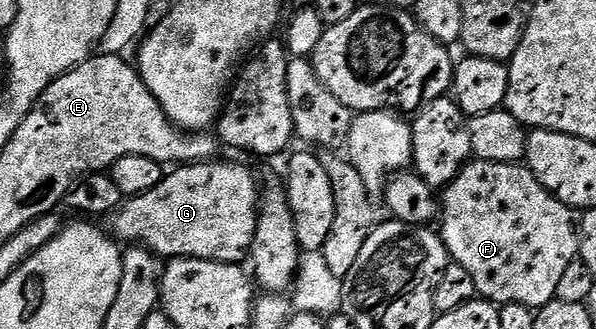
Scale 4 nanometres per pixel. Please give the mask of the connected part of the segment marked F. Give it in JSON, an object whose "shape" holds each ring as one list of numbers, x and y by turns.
{"shape":[[473,159,465,164,442,192,442,219,438,235,449,257,474,278,477,293,491,304,521,304,533,310,556,299,558,281,566,266,580,255,580,226,577,213,538,182,523,163,503,164]]}

